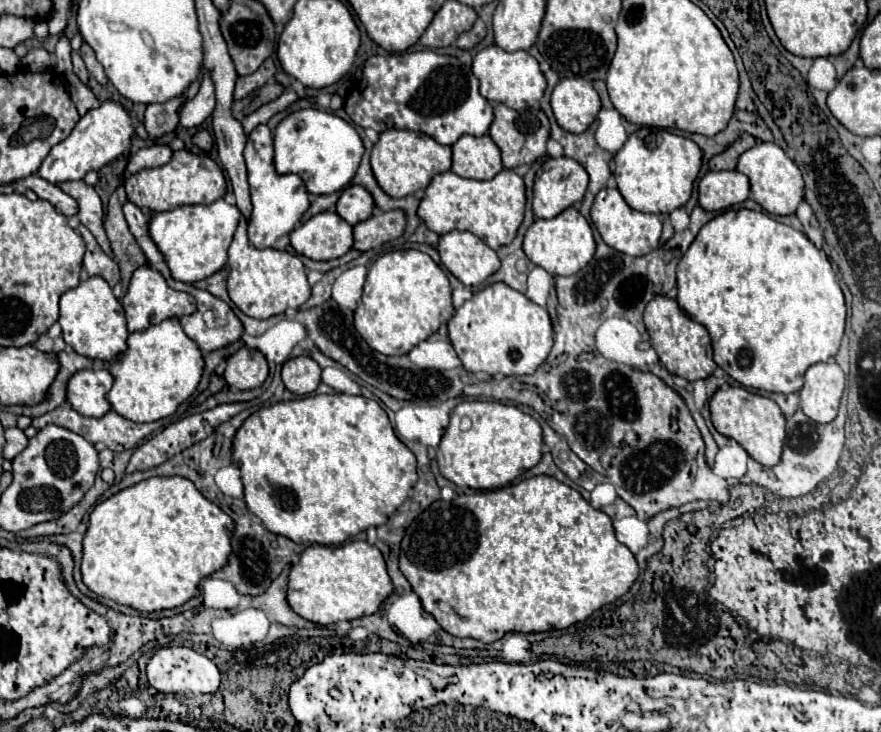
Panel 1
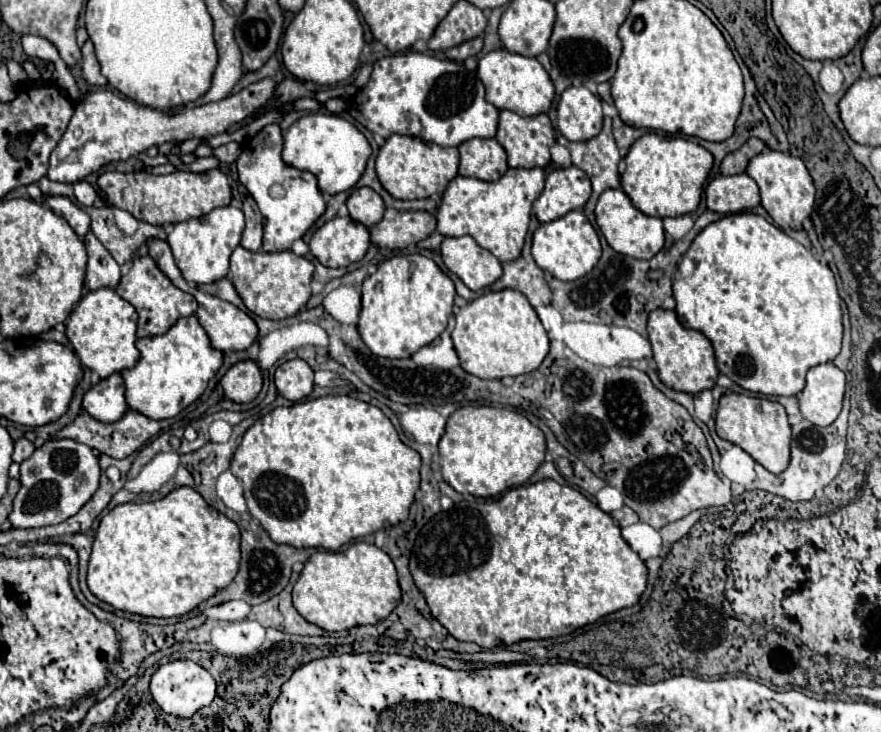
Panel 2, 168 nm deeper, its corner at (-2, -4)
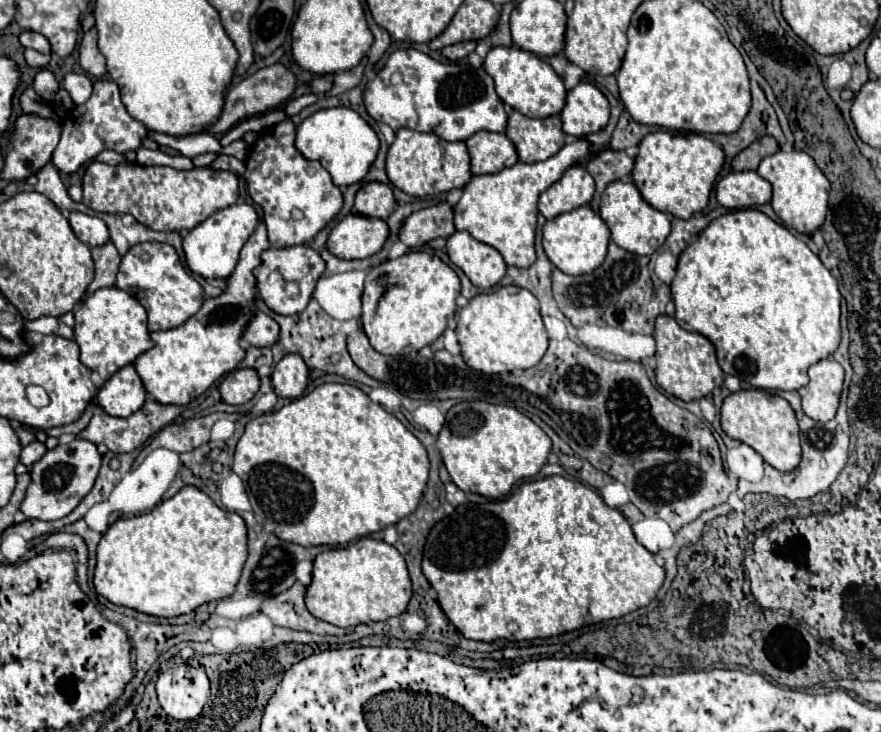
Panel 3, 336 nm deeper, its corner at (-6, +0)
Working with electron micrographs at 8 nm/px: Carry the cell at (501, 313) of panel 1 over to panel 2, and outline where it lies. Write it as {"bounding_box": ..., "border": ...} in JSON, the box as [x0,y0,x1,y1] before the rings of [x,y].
{"bounding_box":[452,288,550,378],"border":[[[510,288],[486,292],[468,302],[456,314],[452,340],[462,368],[478,378],[504,378],[534,372],[548,356],[550,346],[548,332],[544,330],[528,298],[522,292]]]}

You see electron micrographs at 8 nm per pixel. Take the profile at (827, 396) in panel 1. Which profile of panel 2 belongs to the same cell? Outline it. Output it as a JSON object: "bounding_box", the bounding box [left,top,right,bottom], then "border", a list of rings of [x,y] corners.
{"bounding_box":[798,362,846,426],"border":[[[832,362],[810,368],[806,386],[798,394],[802,416],[816,426],[830,426],[842,410],[844,388],[846,376]]]}

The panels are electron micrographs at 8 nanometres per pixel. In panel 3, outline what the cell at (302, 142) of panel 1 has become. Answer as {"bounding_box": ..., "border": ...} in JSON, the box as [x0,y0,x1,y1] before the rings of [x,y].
{"bounding_box":[296,108,378,186],"border":[[[326,108],[308,116],[296,134],[296,148],[308,160],[318,160],[332,176],[336,186],[350,186],[360,182],[378,154],[378,136],[370,124],[352,108]]]}

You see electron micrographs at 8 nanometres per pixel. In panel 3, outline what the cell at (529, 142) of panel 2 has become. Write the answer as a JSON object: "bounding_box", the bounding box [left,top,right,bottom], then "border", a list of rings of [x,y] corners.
{"bounding_box":[506,112,566,164],"border":[[[512,112],[508,116],[506,136],[514,142],[518,158],[528,164],[554,156],[566,144],[560,116],[528,118]]]}

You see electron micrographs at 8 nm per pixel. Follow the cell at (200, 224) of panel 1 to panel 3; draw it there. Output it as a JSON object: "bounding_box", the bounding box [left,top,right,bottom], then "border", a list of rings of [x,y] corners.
{"bounding_box":[182,202,260,278],"border":[[[238,202],[224,210],[218,210],[216,214],[206,218],[202,224],[198,224],[194,230],[190,230],[184,236],[182,246],[186,252],[188,268],[202,278],[228,278],[236,268],[242,246],[252,236],[258,222],[260,222],[260,218],[258,218],[256,210],[246,202]]]}

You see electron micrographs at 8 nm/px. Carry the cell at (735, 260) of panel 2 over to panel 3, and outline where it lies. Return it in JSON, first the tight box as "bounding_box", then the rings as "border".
{"bounding_box":[670,210,842,390],"border":[[[736,210],[736,212],[728,212],[720,218],[716,218],[714,222],[710,222],[710,226],[704,228],[700,232],[700,236],[694,242],[690,242],[688,248],[680,254],[678,266],[676,266],[676,276],[670,284],[670,292],[672,292],[672,300],[676,304],[676,314],[674,314],[676,322],[684,330],[698,332],[714,344],[718,366],[726,374],[732,374],[732,376],[736,376],[756,388],[762,388],[762,390],[798,390],[798,388],[806,386],[809,382],[806,370],[812,364],[816,364],[818,360],[832,356],[840,344],[840,302],[842,302],[842,296],[838,290],[838,280],[830,274],[830,270],[824,268],[820,258],[802,240],[798,240],[782,224],[774,222],[760,210]]]}

